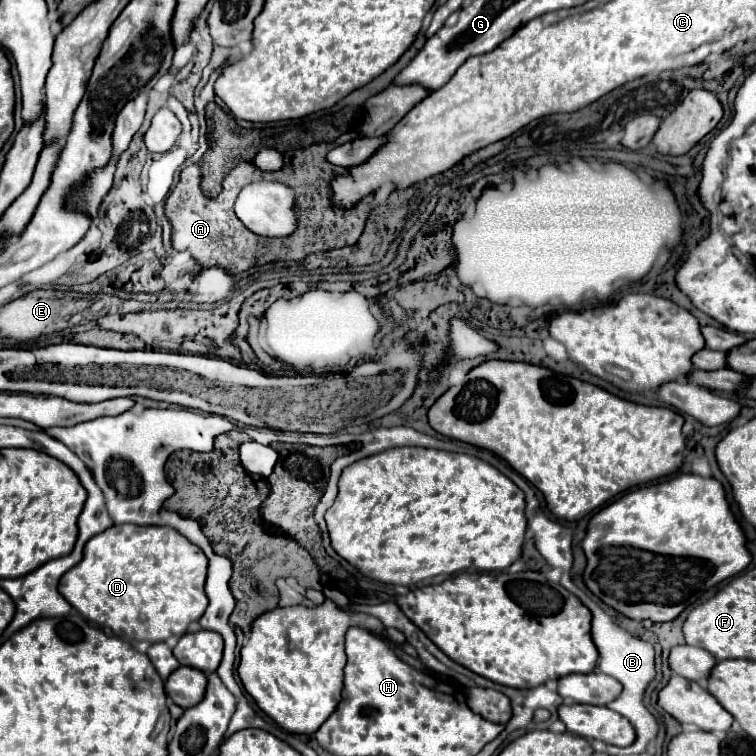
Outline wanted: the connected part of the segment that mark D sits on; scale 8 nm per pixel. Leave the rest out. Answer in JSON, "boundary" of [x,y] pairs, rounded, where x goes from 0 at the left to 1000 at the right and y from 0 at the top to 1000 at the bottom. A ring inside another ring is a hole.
{"boundary":[[[148,694],[132,708],[124,708],[111,721],[111,734],[98,753],[82,761],[77,782],[114,819],[148,832],[156,843],[175,848],[209,851],[233,840],[241,843],[254,821],[262,821],[272,808],[275,790],[270,784],[275,739],[265,724],[251,718],[228,697],[185,697]]]}

